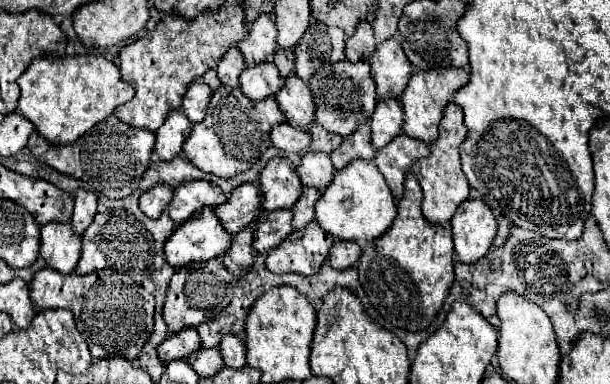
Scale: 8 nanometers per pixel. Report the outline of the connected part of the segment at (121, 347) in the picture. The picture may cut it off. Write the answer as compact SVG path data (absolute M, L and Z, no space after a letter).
M43 268L33 274L33 280L29 284L29 298L37 310L71 310L75 324L89 344L91 356L95 360L107 356L123 356L127 360L135 360L153 332L153 294L145 292L139 282L111 268L87 276L81 276L77 272L61 274L57 270Z

